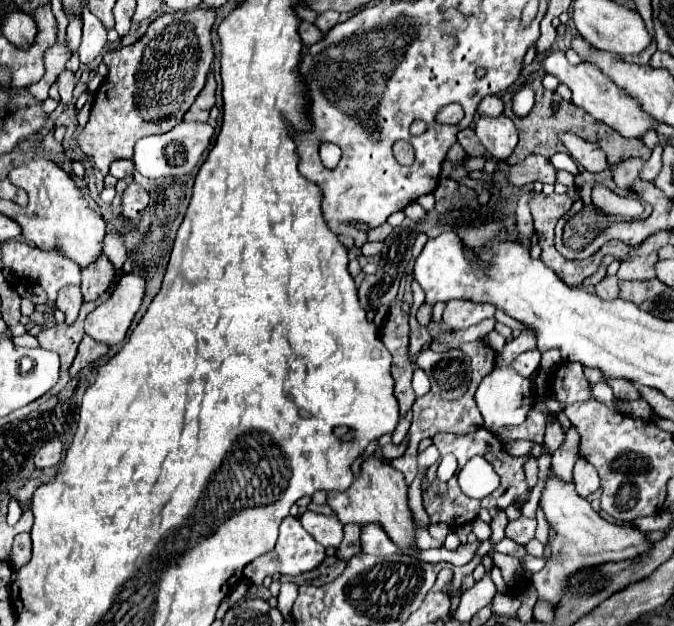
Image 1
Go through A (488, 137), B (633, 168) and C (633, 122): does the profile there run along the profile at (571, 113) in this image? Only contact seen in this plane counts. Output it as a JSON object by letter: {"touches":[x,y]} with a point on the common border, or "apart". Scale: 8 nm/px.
{"A":{"touches":[512,151]},"B":{"touches":[628,159]},"C":{"touches":[603,122]}}

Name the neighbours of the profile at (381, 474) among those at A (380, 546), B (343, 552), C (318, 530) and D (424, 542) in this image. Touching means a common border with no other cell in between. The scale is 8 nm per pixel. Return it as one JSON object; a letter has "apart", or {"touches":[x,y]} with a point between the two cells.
{"A":{"touches":[385,533]},"B":{"touches":[353,524]},"C":{"touches":[338,520]},"D":{"touches":[415,536]}}

